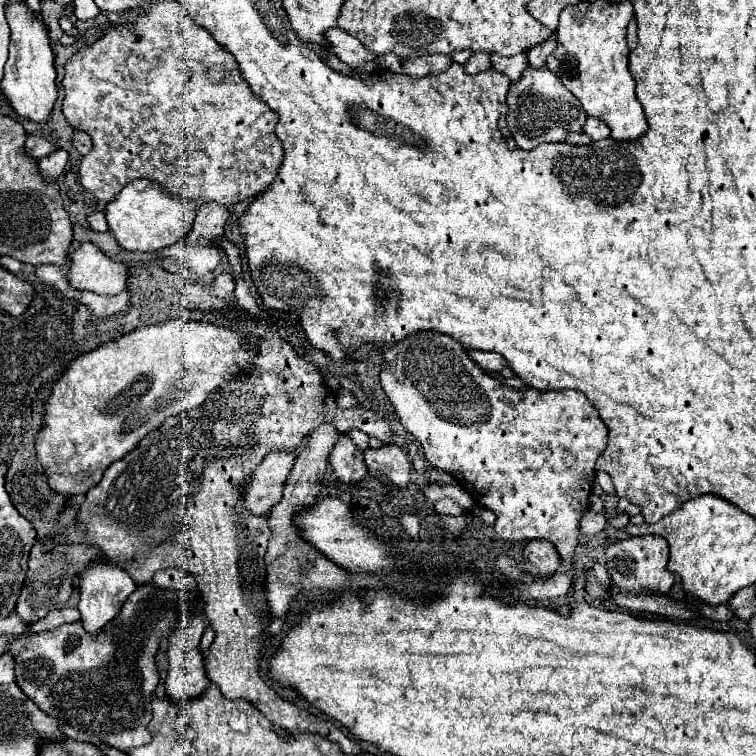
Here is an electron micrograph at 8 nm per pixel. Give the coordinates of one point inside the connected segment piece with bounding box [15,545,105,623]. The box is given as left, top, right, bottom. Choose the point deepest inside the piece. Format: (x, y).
(42, 591)

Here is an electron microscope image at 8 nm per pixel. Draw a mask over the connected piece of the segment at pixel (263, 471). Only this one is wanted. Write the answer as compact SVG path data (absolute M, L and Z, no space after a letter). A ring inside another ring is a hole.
M271 451L255 469L251 485L245 491L245 503L253 509L253 513L269 513L269 509L281 501L285 481L295 465L295 459L295 451Z

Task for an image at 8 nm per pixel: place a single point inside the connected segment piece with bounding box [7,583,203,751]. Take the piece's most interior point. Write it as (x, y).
(100, 683)

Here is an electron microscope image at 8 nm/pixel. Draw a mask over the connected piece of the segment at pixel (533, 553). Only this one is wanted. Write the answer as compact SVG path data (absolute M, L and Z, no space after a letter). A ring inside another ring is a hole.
M547 539L529 541L525 545L525 549L523 549L523 557L529 563L533 563L539 569L539 573L545 573L545 575L555 573L559 569L559 565L561 565L561 559L559 559L557 549Z

